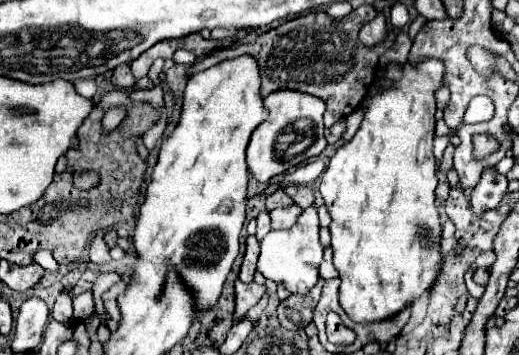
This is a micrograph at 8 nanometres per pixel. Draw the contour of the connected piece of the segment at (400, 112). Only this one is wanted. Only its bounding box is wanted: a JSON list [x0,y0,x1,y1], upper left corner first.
[320,59,444,323]

